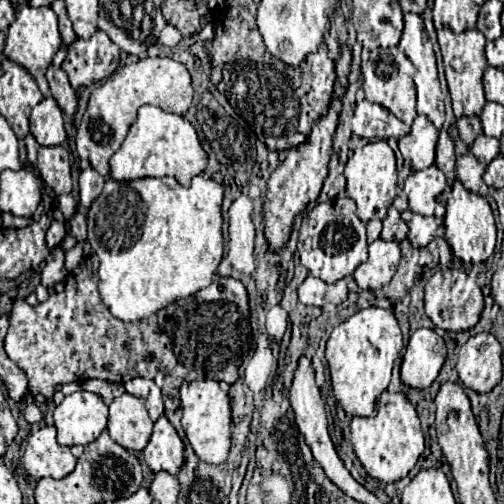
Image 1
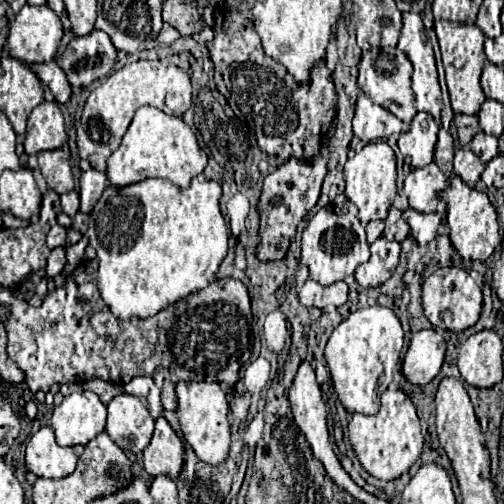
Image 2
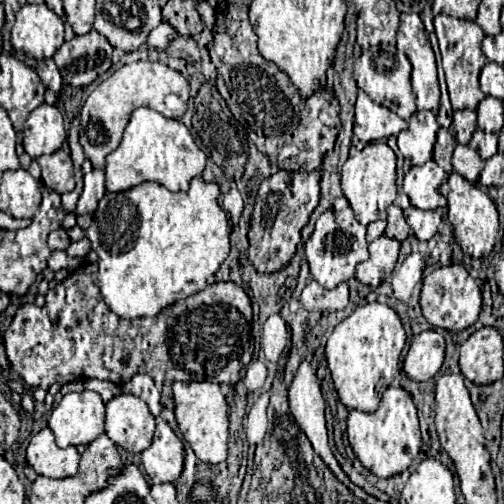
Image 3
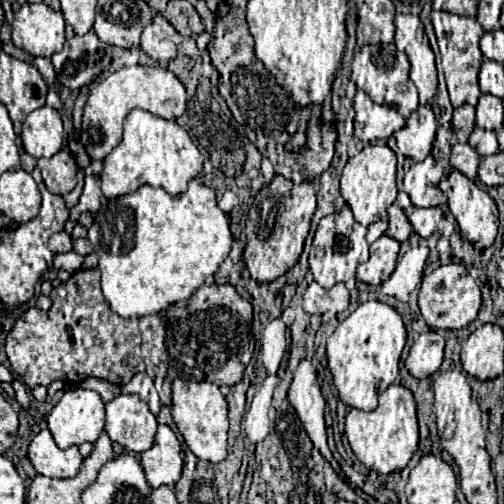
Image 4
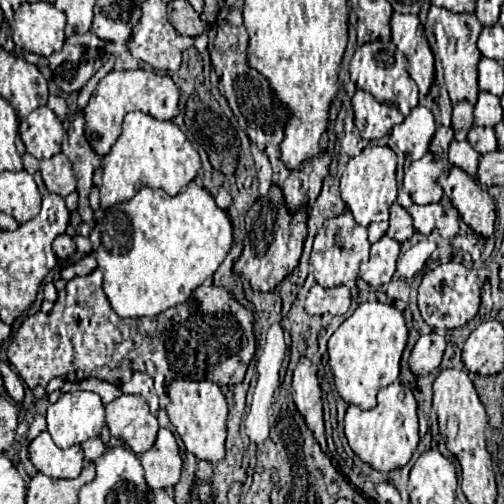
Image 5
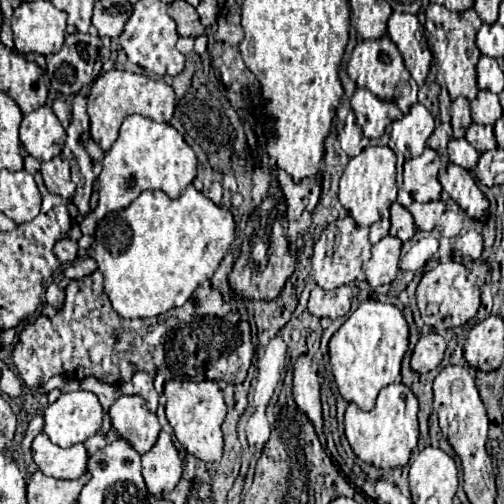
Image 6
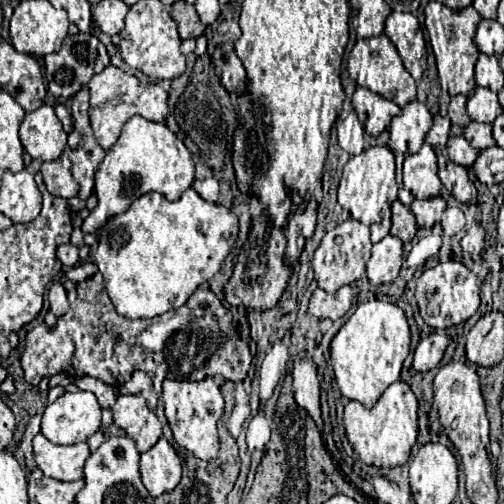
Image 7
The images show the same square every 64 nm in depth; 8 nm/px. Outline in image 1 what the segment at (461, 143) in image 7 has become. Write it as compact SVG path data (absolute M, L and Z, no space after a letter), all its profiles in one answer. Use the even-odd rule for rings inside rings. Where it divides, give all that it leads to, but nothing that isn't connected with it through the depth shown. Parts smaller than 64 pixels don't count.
M466 152L462 156L458 156L456 160L456 178L464 184L464 188L468 188L470 192L478 192L480 184L482 184L482 174L484 174L486 166L480 164L476 160L474 154Z

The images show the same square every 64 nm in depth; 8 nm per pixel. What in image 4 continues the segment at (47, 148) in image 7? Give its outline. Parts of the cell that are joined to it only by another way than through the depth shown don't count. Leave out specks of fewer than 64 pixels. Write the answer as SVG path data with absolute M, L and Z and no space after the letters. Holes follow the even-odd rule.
M42 106L26 116L22 124L22 144L24 150L34 158L50 158L54 156L64 144L64 128L60 114L50 108Z

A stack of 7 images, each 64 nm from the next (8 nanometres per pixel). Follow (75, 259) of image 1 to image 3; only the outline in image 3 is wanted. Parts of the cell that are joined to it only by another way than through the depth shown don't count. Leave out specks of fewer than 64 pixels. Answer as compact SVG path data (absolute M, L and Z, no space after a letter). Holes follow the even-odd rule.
M84 237L83 239L72 242L66 250L67 254L74 257L85 257L87 253L91 250L90 241Z

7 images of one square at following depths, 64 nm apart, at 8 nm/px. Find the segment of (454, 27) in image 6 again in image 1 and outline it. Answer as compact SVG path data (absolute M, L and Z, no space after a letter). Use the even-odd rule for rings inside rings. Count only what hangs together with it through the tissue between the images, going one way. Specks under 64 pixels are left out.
M440 28L438 30L438 42L444 58L444 70L446 70L446 80L448 80L448 90L452 98L452 108L456 118L460 116L476 116L482 112L482 106L486 104L484 100L484 90L482 90L482 74L488 66L486 56L484 56L484 44L486 38L480 30L464 30L460 34L452 32L450 28Z

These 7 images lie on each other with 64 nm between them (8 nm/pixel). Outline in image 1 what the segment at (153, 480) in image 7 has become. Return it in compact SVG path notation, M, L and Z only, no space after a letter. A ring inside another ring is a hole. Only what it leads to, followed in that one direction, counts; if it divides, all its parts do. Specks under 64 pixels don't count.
M160 416L154 422L152 438L144 448L144 460L154 474L162 470L170 472L172 476L178 474L184 462L184 444L166 416Z

